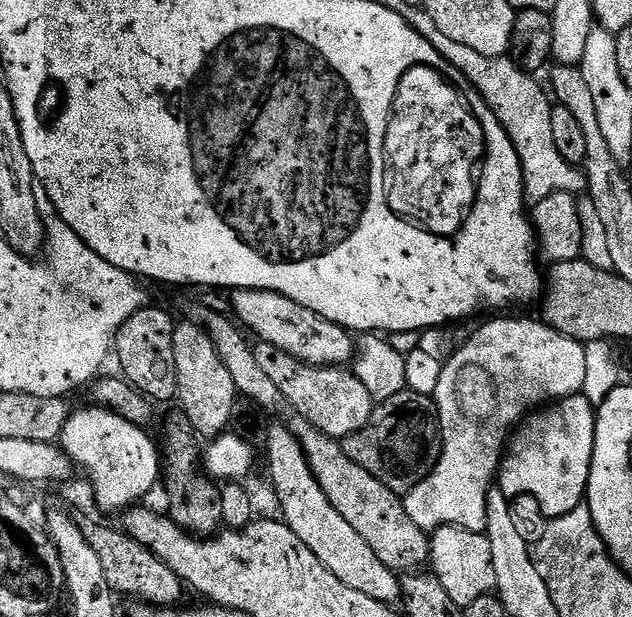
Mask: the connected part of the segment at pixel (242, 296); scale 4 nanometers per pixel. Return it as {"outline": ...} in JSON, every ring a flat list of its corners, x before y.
{"outline":[[241,288,230,293,229,308,232,313,235,311,234,319,252,337,259,336,255,338,262,343,277,346,277,350,285,350,285,354,306,364,316,364,322,368,343,366,356,355,355,341,348,329,321,318,313,310,285,298,279,292,264,288]]}

